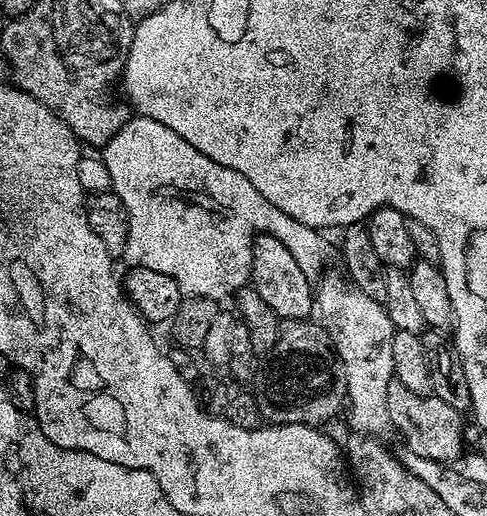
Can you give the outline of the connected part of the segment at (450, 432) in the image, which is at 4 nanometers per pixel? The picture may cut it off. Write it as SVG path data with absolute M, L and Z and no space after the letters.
M394 378L387 387L387 410L389 423L405 435L408 451L423 458L438 460L443 465L460 461L463 455L461 447L465 444L465 428L461 425L462 413L456 412L447 402L438 396L420 396L407 390L403 382Z

